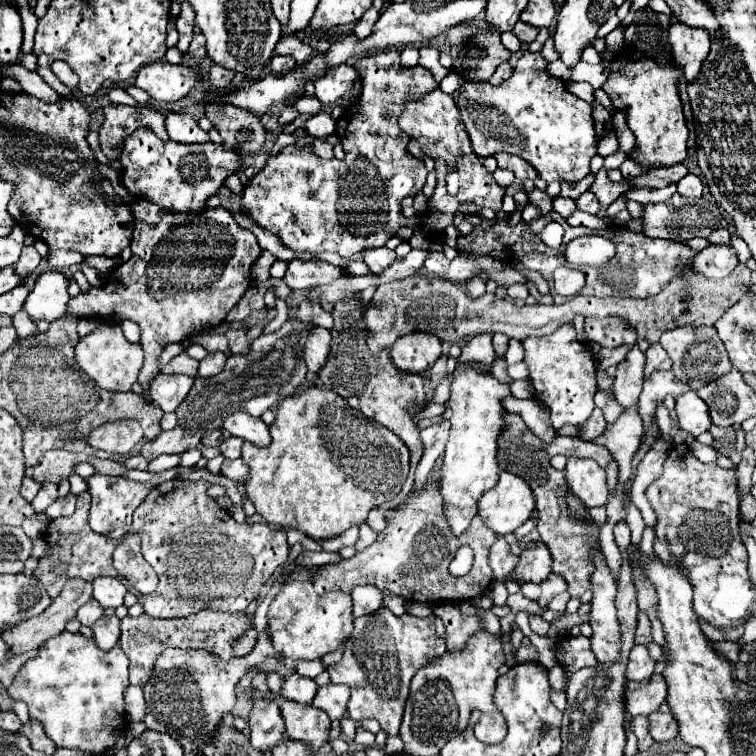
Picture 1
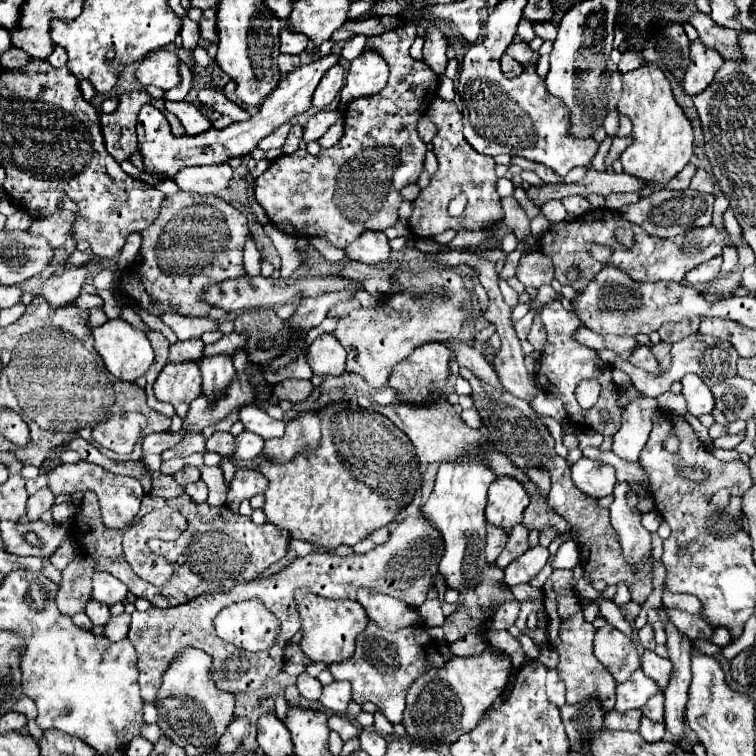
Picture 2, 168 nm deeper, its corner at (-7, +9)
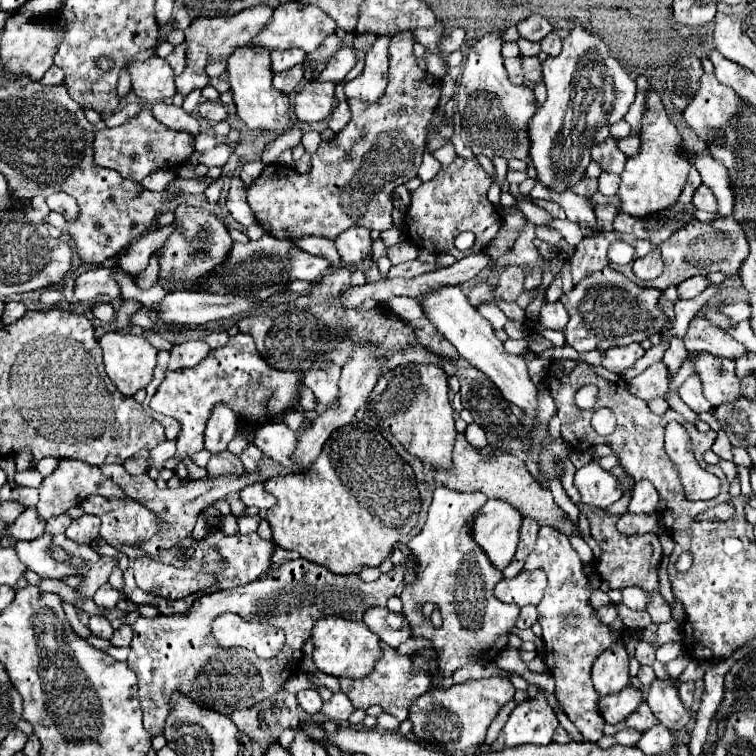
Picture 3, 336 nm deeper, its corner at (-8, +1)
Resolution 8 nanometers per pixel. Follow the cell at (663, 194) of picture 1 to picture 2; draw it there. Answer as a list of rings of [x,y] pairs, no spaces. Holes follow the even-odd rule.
[[[688,164],[676,178],[672,178],[664,188],[668,190],[686,190],[688,184],[690,184],[690,178],[696,174],[696,166],[694,164]]]

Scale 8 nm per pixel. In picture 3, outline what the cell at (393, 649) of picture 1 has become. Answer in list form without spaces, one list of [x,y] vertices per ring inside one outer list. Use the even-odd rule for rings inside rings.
[[[381,642],[381,658],[375,662],[373,670],[361,678],[361,680],[345,680],[339,678],[341,690],[351,698],[355,708],[367,710],[373,704],[379,704],[385,712],[393,714],[399,722],[407,720],[409,714],[409,706],[413,702],[413,698],[421,696],[423,692],[427,692],[433,684],[433,674],[429,672],[413,672],[413,660],[411,656],[403,656],[397,652],[397,648],[387,646],[385,642]]]

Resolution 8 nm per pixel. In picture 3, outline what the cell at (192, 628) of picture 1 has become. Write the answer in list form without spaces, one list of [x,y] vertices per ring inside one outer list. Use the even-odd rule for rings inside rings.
[[[409,554],[407,556],[407,564],[397,564],[393,566],[391,572],[381,574],[375,582],[363,582],[357,574],[333,574],[327,568],[313,564],[309,560],[297,558],[297,560],[287,560],[285,564],[281,564],[279,568],[271,570],[269,574],[265,574],[263,578],[257,578],[251,584],[245,586],[237,586],[231,590],[217,590],[217,592],[209,592],[203,594],[201,598],[197,598],[193,602],[193,606],[183,612],[183,614],[173,614],[173,616],[155,616],[155,618],[137,618],[137,622],[131,626],[133,628],[133,640],[131,640],[131,652],[127,658],[129,668],[133,668],[133,672],[139,678],[139,702],[143,708],[143,726],[145,730],[155,736],[163,732],[165,726],[165,718],[169,714],[169,698],[175,690],[183,690],[185,694],[189,694],[193,700],[199,700],[203,706],[213,708],[215,712],[221,714],[231,714],[233,710],[239,708],[249,708],[265,698],[271,698],[283,684],[287,678],[291,678],[297,670],[299,670],[299,660],[301,660],[301,646],[303,642],[311,636],[311,628],[313,622],[319,620],[321,616],[341,616],[347,620],[361,620],[363,612],[371,606],[387,606],[387,600],[391,596],[395,596],[399,584],[405,580],[405,572],[417,570],[417,562],[415,558]],[[223,612],[237,612],[243,616],[263,616],[269,624],[281,628],[287,636],[283,650],[269,660],[261,660],[255,656],[239,656],[237,652],[231,650],[223,650],[211,634],[211,620],[217,618]]]

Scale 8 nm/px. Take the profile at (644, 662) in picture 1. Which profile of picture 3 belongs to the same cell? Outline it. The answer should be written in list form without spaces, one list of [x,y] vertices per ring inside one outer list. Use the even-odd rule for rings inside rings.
[[[655,678],[651,682],[647,692],[647,704],[651,712],[657,716],[657,720],[671,732],[683,728],[693,714],[683,706],[677,686],[671,680],[663,680],[663,678]]]

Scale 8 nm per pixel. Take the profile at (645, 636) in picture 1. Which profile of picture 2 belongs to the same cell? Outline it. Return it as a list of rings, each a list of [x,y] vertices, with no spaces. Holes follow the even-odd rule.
[[[646,624],[642,630],[638,630],[638,640],[640,644],[646,648],[646,650],[654,650],[656,648],[656,642],[654,642],[654,632],[652,628]]]

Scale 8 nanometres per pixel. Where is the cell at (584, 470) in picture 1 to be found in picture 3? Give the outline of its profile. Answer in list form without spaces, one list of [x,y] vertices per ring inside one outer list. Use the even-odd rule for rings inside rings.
[[[589,462],[575,472],[575,488],[579,490],[583,504],[601,510],[621,498],[617,478],[603,470],[597,462]]]

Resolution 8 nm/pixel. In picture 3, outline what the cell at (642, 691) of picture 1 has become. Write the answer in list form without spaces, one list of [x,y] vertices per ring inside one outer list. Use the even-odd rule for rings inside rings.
[[[627,686],[617,694],[603,696],[599,700],[599,710],[607,724],[619,724],[631,712],[635,712],[641,702],[643,702],[643,690],[635,688],[635,686]]]

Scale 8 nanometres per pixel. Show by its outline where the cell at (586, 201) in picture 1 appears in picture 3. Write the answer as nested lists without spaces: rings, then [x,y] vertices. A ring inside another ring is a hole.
[[[539,200],[539,202],[535,202],[537,206],[541,206],[541,208],[545,208],[553,218],[565,218],[565,212],[561,210],[561,206],[557,204],[557,202],[551,202],[551,200]]]

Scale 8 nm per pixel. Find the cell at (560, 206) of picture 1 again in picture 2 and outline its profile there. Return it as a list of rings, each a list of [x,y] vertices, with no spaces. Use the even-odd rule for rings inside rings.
[[[550,200],[550,202],[546,202],[542,208],[540,208],[540,212],[546,216],[546,220],[548,222],[562,222],[562,220],[566,220],[568,218],[568,212],[564,210],[564,206],[562,206],[562,202],[560,200]]]

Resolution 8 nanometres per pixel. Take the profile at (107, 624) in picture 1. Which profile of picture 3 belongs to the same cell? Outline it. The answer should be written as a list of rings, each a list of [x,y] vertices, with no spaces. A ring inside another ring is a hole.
[[[119,624],[119,626],[115,628],[115,634],[111,636],[109,642],[111,642],[113,646],[129,646],[131,636],[133,636],[131,626],[127,626],[127,624]]]

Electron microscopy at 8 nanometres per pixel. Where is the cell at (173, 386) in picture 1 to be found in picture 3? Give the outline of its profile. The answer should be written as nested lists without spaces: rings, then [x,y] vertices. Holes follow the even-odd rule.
[[[249,334],[231,336],[223,348],[213,350],[201,364],[185,370],[171,372],[167,370],[165,380],[157,388],[155,396],[151,398],[151,410],[159,414],[167,414],[181,424],[181,432],[177,436],[177,458],[189,458],[201,452],[203,446],[203,430],[209,418],[211,408],[217,402],[229,404],[237,414],[249,424],[251,428],[257,424],[265,424],[285,412],[293,398],[299,396],[299,376],[297,372],[281,372],[265,364],[265,360],[255,350],[253,338]]]

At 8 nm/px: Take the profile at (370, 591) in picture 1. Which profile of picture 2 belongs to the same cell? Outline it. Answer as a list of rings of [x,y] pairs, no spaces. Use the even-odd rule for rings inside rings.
[[[360,588],[358,602],[364,606],[370,620],[374,620],[380,628],[398,632],[400,628],[406,628],[408,624],[422,624],[422,616],[418,610],[408,608],[408,604],[384,596],[380,592],[372,592],[368,588]]]

